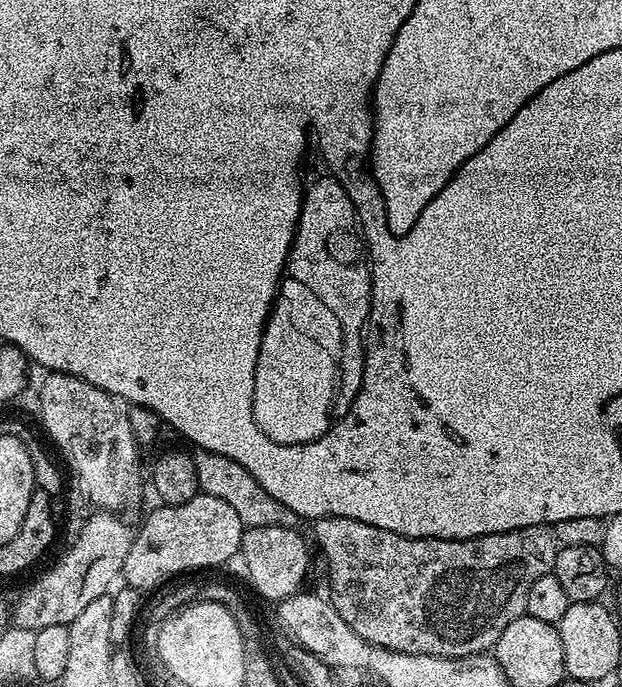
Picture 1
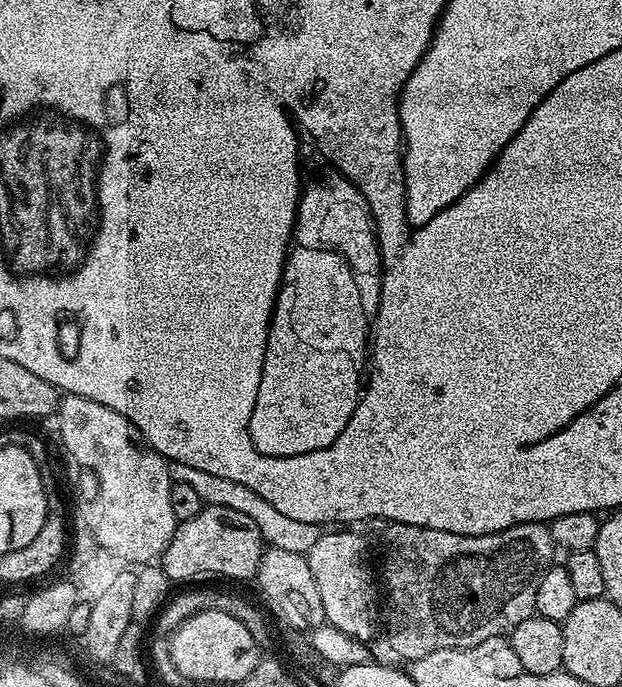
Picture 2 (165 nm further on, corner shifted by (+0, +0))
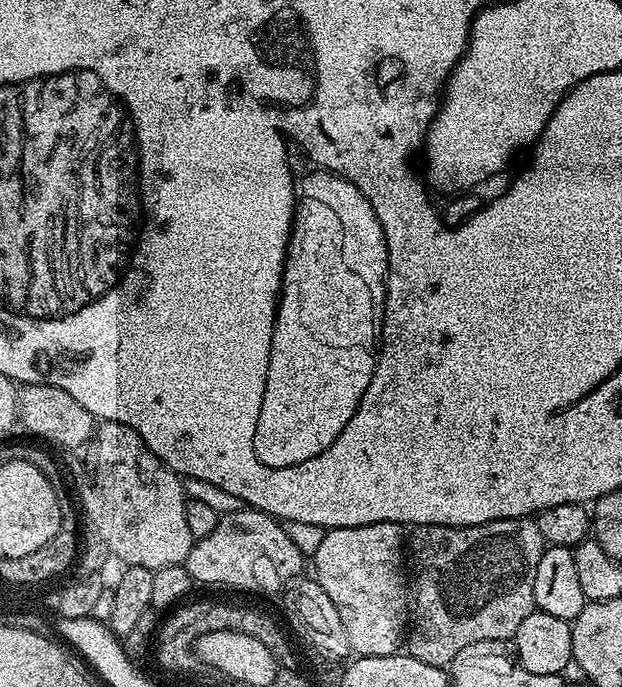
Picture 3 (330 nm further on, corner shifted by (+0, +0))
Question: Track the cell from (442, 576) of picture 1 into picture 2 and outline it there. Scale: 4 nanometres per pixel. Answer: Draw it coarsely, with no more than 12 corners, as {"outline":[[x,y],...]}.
{"outline":[[389,523],[382,632],[405,662],[507,637],[548,524]]}

